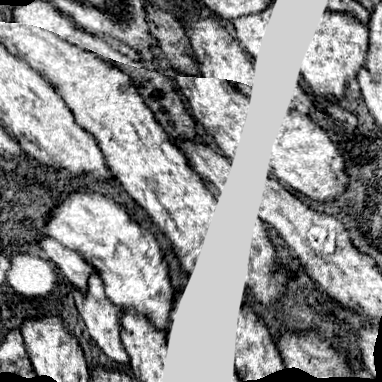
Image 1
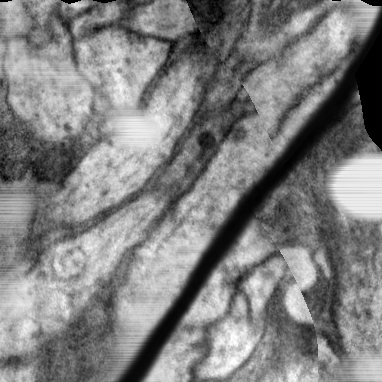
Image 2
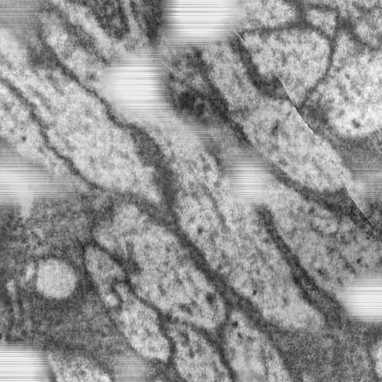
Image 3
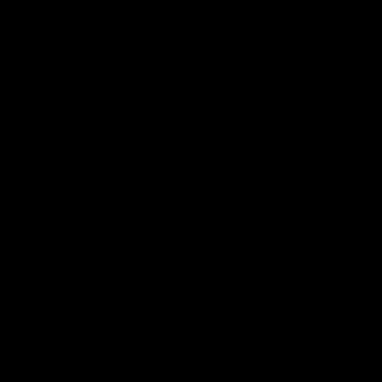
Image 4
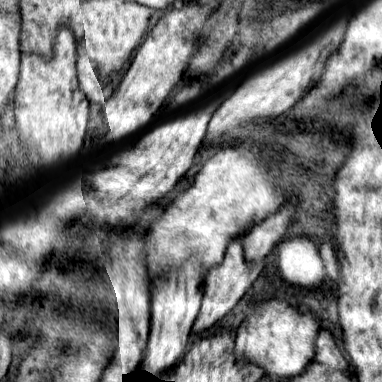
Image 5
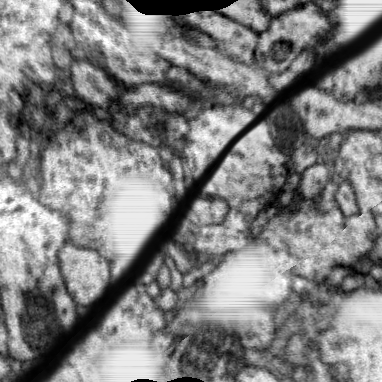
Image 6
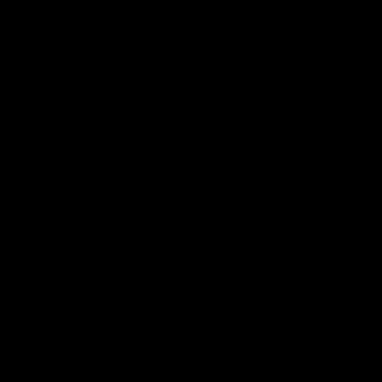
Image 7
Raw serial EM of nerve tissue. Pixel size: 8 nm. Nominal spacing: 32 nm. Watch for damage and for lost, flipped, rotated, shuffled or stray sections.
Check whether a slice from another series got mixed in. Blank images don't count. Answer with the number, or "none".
6

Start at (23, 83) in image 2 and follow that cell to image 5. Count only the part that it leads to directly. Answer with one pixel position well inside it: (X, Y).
(50, 107)

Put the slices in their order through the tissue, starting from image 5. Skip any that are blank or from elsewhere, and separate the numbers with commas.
5, 1, 2, 3

